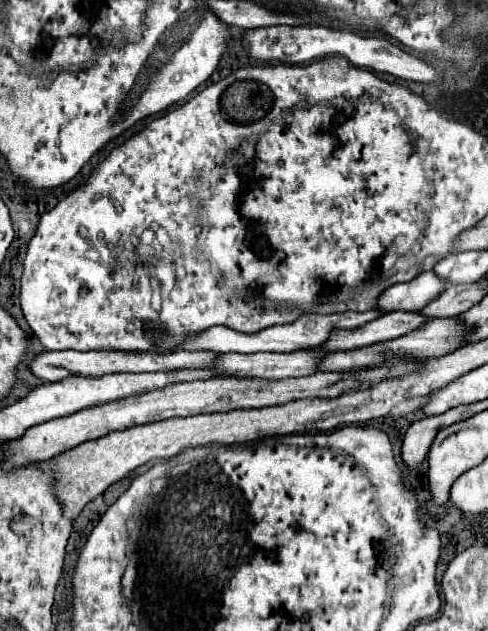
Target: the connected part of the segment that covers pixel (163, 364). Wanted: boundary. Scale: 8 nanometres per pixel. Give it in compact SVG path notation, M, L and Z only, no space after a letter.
M46 351L38 355L34 361L30 361L30 369L36 377L56 383L70 375L82 375L82 377L102 377L110 373L142 373L142 371L174 371L174 369L210 369L214 367L218 359L218 353L214 351L174 351L166 355L140 355L140 353L120 353L120 351L90 351L90 353L78 353L78 351Z

